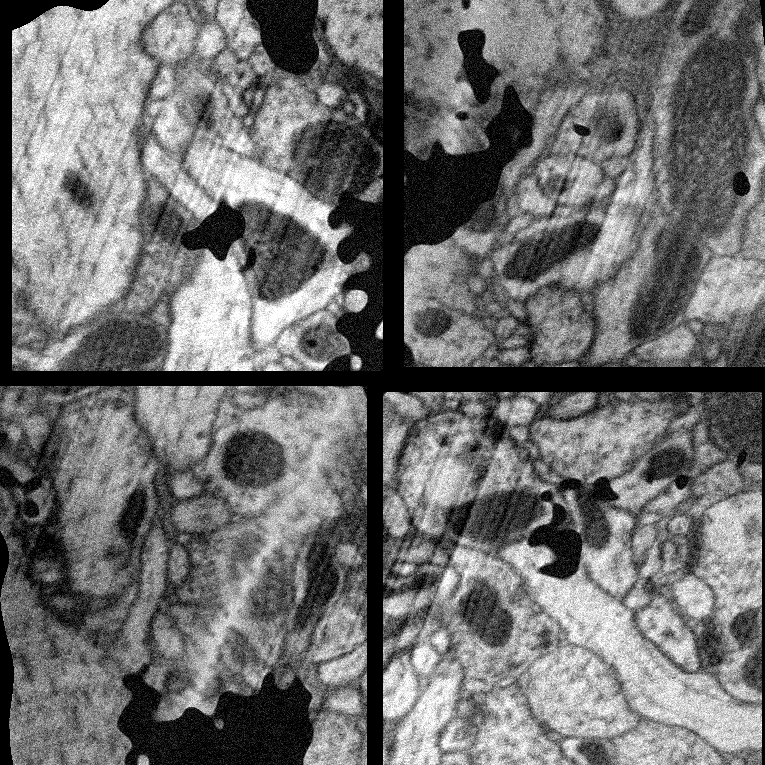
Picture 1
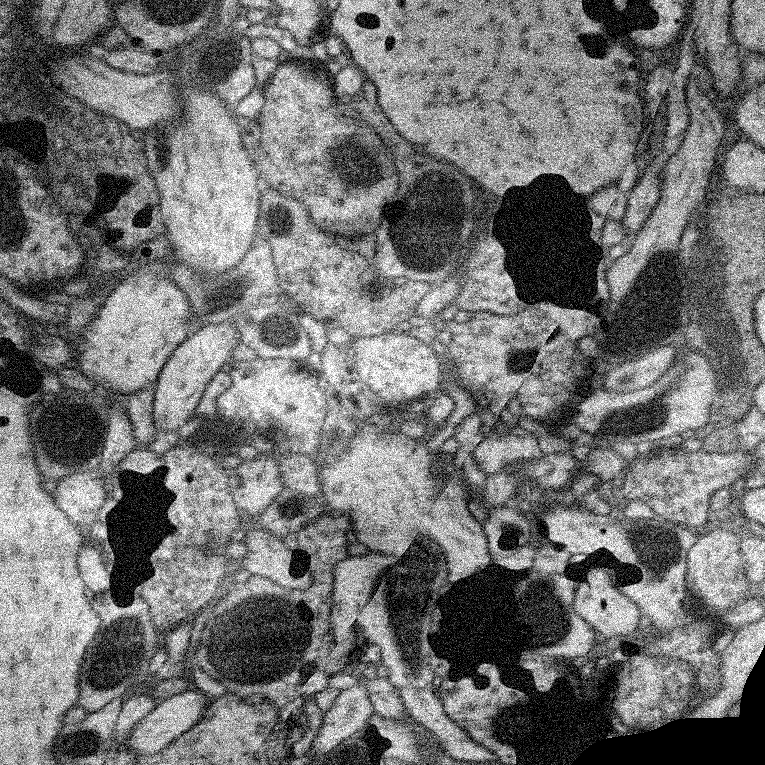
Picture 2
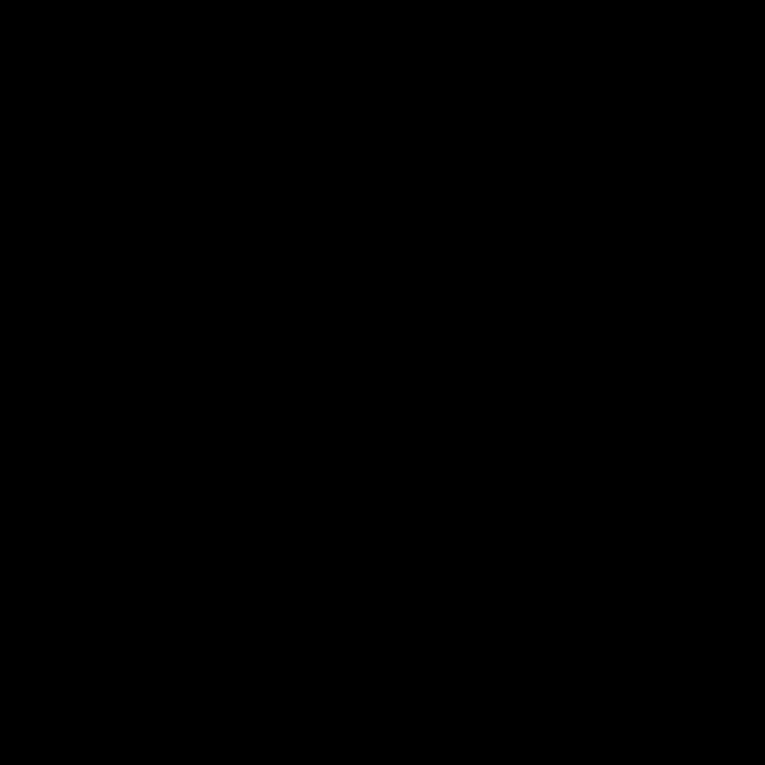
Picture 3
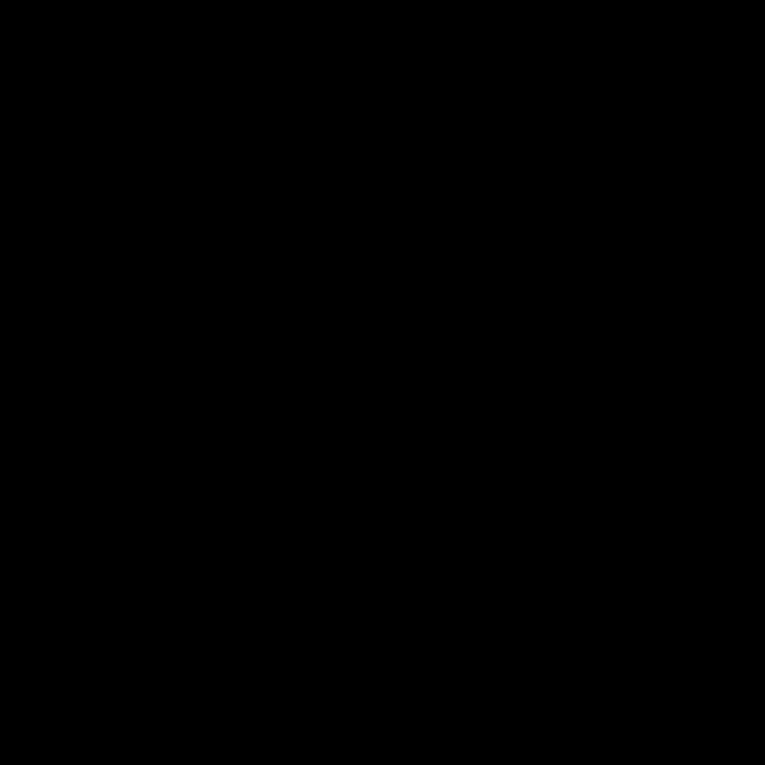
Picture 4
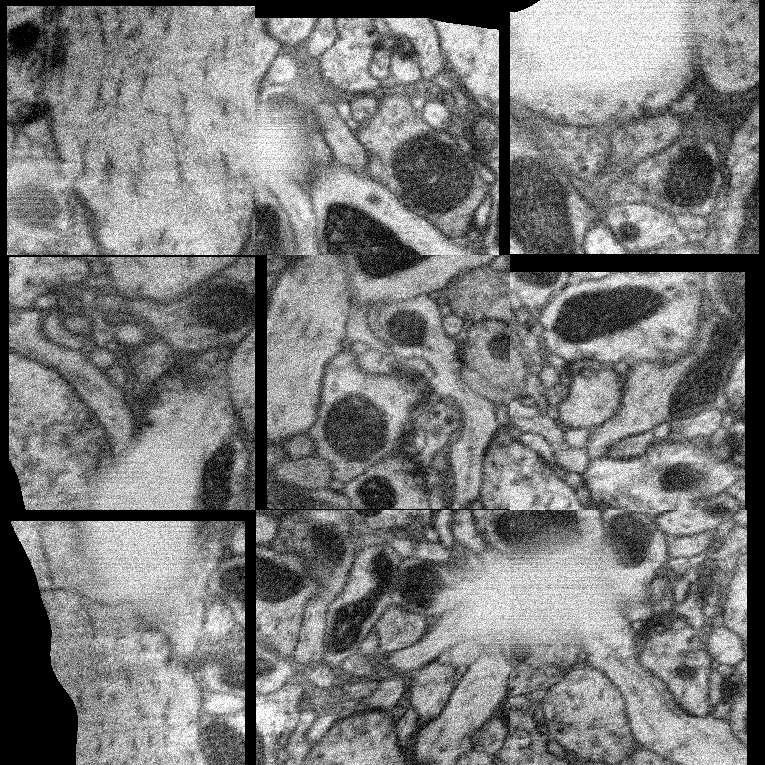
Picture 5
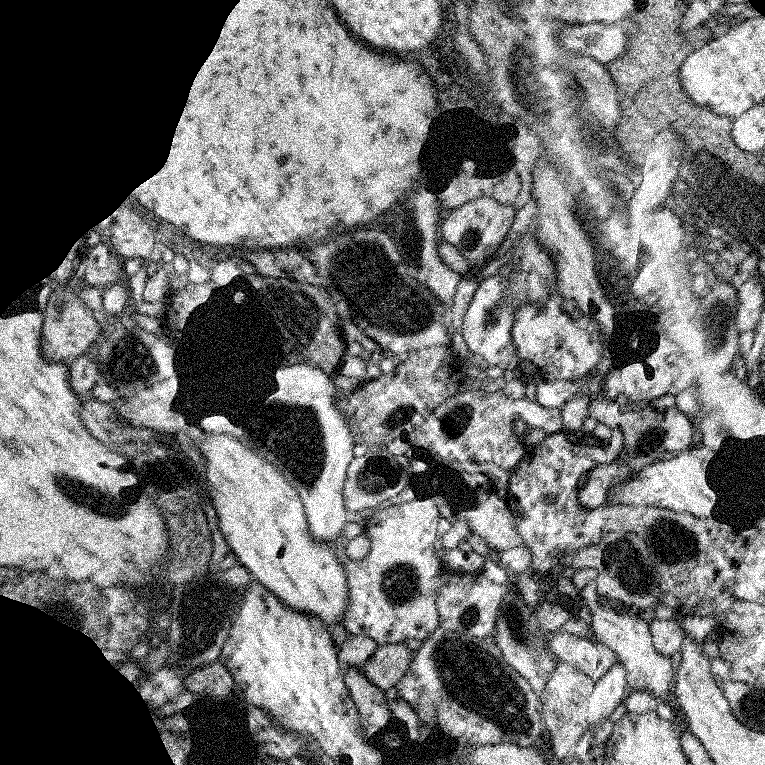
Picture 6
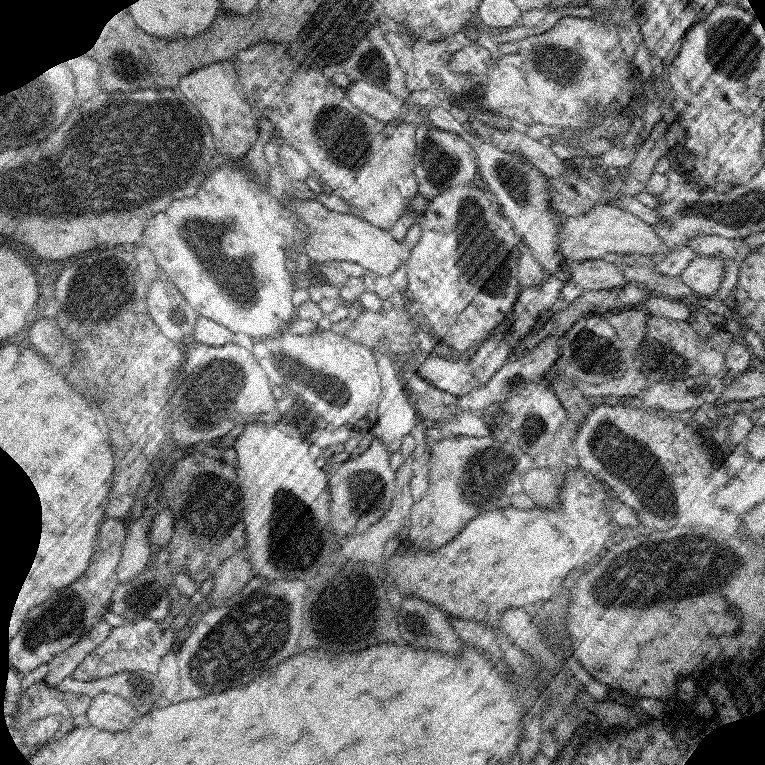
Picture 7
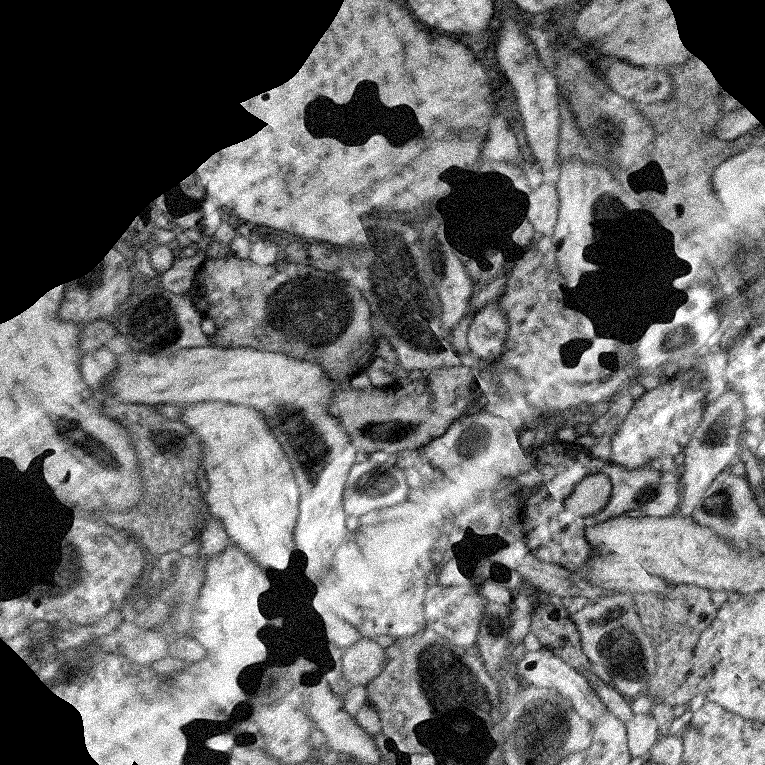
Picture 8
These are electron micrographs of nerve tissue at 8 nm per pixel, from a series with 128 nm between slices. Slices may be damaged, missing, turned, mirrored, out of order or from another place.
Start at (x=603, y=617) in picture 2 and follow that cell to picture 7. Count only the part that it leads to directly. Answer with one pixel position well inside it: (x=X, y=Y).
(x=495, y=9)

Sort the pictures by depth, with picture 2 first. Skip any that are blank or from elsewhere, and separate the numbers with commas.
2, 8, 6, 1, 5, 7

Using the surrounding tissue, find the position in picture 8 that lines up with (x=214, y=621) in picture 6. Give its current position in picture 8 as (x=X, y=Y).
(x=193, y=596)

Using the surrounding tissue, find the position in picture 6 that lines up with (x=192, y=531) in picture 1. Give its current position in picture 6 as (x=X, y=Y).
(x=398, y=679)

